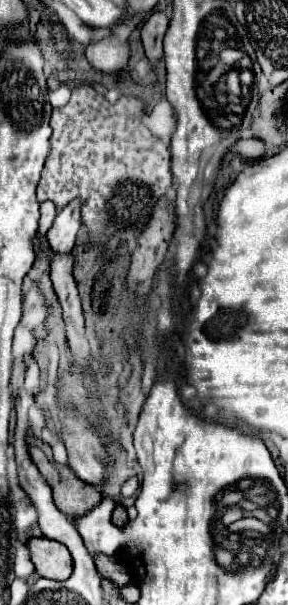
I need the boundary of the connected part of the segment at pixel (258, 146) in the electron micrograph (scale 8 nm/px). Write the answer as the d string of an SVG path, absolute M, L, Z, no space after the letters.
M242 139L230 149L230 155L240 157L242 161L260 159L260 157L264 157L264 143L256 141L256 139Z

